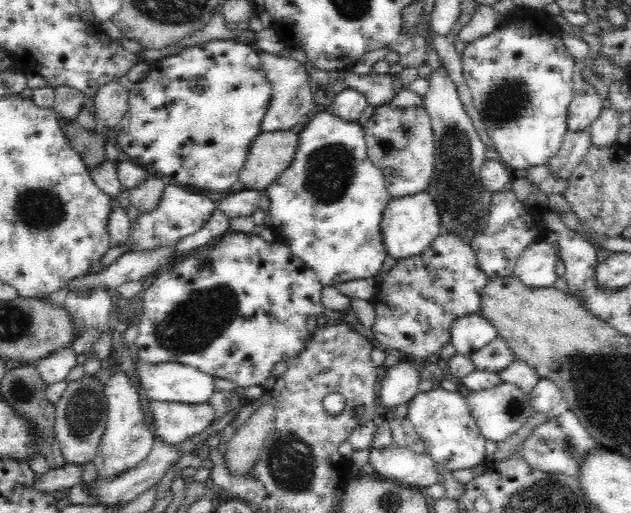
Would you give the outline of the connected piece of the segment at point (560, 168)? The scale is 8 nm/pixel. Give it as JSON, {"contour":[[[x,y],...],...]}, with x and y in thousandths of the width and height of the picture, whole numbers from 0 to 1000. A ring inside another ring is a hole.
{"contour":[[[933,251],[897,259],[884,296],[865,316],[875,345],[899,351],[935,288]]]}

